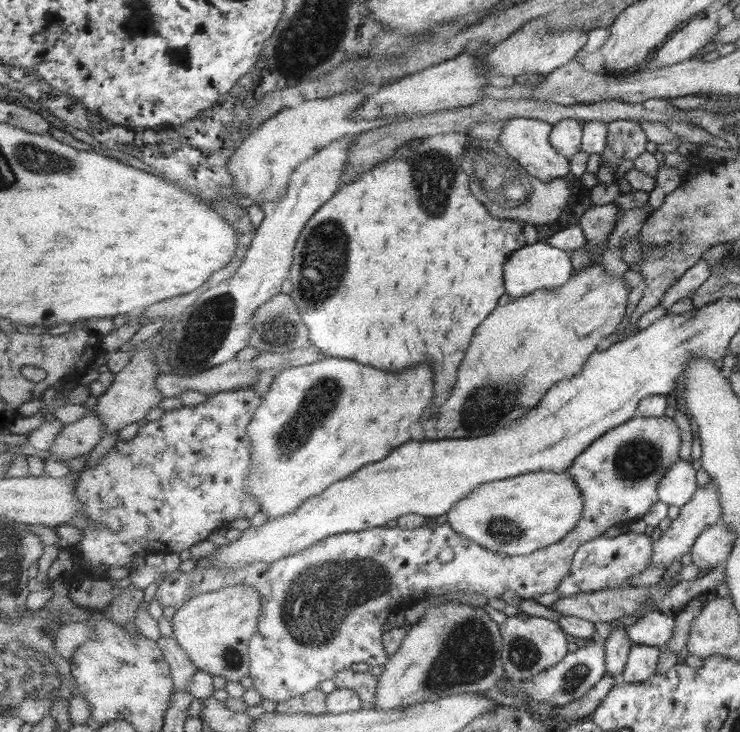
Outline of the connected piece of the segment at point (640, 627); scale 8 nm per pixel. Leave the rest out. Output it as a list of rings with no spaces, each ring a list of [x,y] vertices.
[[[653,609],[628,625],[626,631],[632,644],[640,643],[663,648],[674,634],[674,626],[676,626],[676,615],[668,616],[658,609]]]

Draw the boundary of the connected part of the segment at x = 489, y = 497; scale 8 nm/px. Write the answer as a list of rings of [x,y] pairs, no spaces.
[[[569,471],[562,474],[554,472],[532,472],[510,479],[500,479],[484,483],[460,500],[447,515],[453,528],[476,541],[478,544],[500,553],[512,556],[531,555],[532,553],[556,544],[570,536],[582,520],[586,502],[582,498],[582,488]]]

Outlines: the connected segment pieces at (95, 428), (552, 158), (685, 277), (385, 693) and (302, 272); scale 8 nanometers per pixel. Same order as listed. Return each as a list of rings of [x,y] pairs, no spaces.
[[[89,409],[85,418],[63,427],[49,449],[50,459],[70,461],[90,454],[102,442],[104,430],[102,420]]]
[[[535,118],[510,119],[506,123],[503,133],[499,137],[502,146],[526,167],[526,170],[536,179],[551,182],[558,178],[564,178],[570,174],[570,158],[558,152],[551,141],[554,123]]]
[[[700,259],[692,268],[686,270],[686,272],[678,278],[678,282],[674,282],[674,286],[666,292],[666,296],[662,296],[660,305],[668,312],[672,304],[680,300],[680,298],[692,296],[692,292],[694,292],[710,274],[712,274],[710,263],[708,263],[706,259]]]
[[[441,602],[428,610],[428,614],[420,622],[408,627],[404,643],[398,652],[391,655],[390,663],[380,675],[376,710],[402,710],[414,704],[438,702],[448,696],[464,694],[464,692],[482,692],[497,688],[507,671],[503,664],[503,648],[505,637],[501,624],[495,622],[492,616],[482,606],[470,606],[462,602]]]
[[[468,131],[438,133],[406,143],[402,149],[398,149],[398,153],[394,157],[388,161],[382,161],[380,165],[376,165],[376,168],[364,173],[361,180],[345,184],[306,226],[298,241],[295,253],[294,282],[296,282],[296,292],[294,292],[294,299],[298,301],[300,311],[304,312],[304,321],[312,329],[312,344],[318,345],[326,353],[326,356],[352,358],[352,360],[360,360],[364,364],[374,364],[374,366],[378,362],[378,368],[394,368],[388,372],[402,372],[402,368],[412,368],[418,362],[432,360],[438,368],[436,370],[438,372],[438,400],[436,400],[436,404],[444,404],[450,398],[454,384],[458,380],[460,364],[464,362],[466,352],[469,351],[478,328],[500,306],[500,298],[508,293],[506,264],[514,252],[540,242],[540,230],[538,230],[537,224],[522,219],[512,220],[494,216],[488,205],[476,198],[472,187],[473,178],[462,165],[472,138]]]

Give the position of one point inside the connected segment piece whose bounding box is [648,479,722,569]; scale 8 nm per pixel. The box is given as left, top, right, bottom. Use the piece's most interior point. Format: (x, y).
(703, 511)

